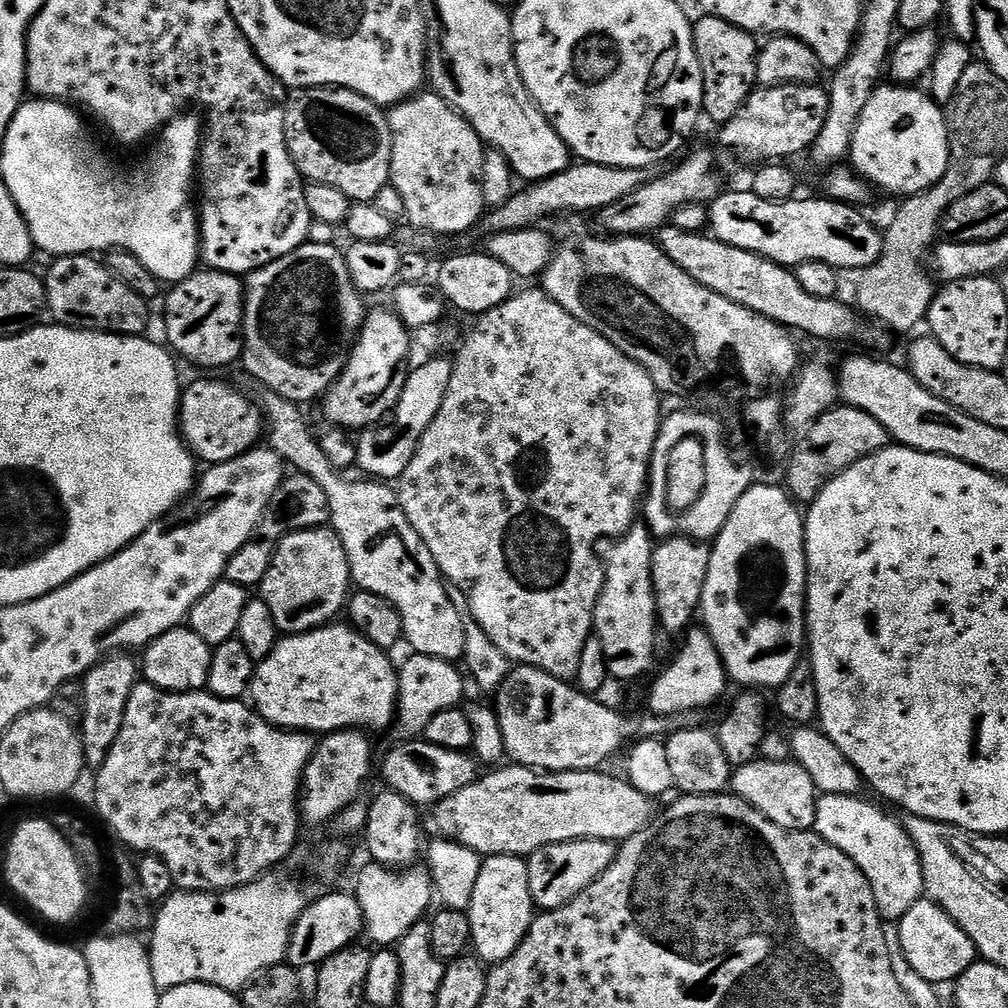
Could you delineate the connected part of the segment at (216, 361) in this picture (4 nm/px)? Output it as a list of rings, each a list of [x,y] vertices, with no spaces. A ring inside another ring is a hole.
[[[197,270],[169,292],[172,293],[168,297],[163,297],[162,313],[168,335],[167,347],[177,357],[185,356],[200,368],[228,368],[241,359],[244,351],[244,284],[241,277],[231,276],[228,272]]]

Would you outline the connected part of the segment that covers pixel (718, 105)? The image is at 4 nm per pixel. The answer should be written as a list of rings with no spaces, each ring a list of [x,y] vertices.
[[[701,15],[693,23],[692,37],[698,54],[698,62],[702,66],[702,82],[704,83],[704,111],[716,123],[723,126],[746,102],[746,98],[757,87],[756,53],[758,40],[755,35],[738,26],[734,26],[721,16]]]

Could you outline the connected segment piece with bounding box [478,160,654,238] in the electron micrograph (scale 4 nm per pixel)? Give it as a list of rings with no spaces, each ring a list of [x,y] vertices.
[[[589,160],[572,162],[566,170],[554,174],[545,180],[538,180],[524,186],[524,189],[513,191],[512,197],[502,206],[488,208],[480,217],[478,232],[484,238],[497,236],[503,232],[517,232],[523,228],[534,228],[543,225],[547,216],[556,216],[559,212],[601,212],[606,206],[622,202],[634,190],[648,184],[654,178],[650,168],[619,168],[602,166]]]

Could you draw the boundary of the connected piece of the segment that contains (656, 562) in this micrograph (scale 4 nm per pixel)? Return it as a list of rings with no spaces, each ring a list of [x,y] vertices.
[[[670,536],[661,539],[653,547],[652,585],[661,633],[669,632],[670,635],[679,637],[697,619],[711,553],[712,549],[705,541],[691,540],[688,536]]]

